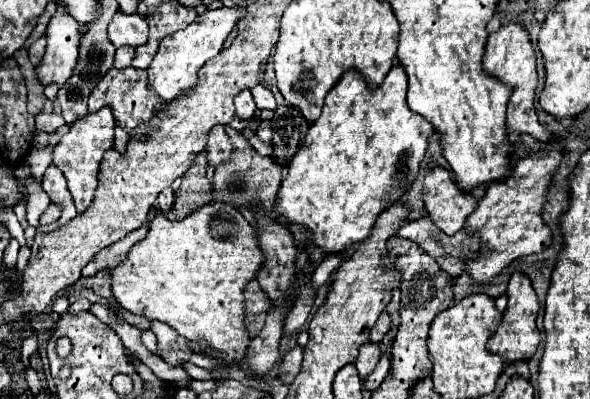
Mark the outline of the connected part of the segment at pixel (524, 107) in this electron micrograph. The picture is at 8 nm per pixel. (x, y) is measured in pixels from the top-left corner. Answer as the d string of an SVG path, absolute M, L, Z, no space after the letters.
M510 22L510 24L502 26L496 34L488 36L486 52L482 58L482 68L486 74L512 86L512 96L508 100L508 120L506 120L508 134L526 132L538 140L550 140L550 136L546 136L546 128L542 128L538 118L536 118L536 110L534 110L534 92L538 86L536 58L534 58L534 48L530 44L530 38L520 24Z

